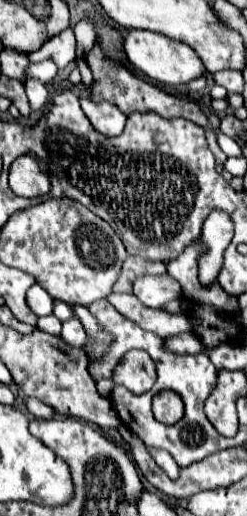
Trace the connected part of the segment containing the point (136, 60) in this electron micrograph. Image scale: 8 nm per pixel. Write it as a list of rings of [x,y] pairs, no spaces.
[[[128,30],[126,38],[124,38],[124,52],[132,66],[136,66],[148,78],[152,78],[164,86],[182,86],[188,80],[206,74],[204,64],[200,62],[200,58],[188,44],[176,42],[172,38],[160,36],[150,30]]]

